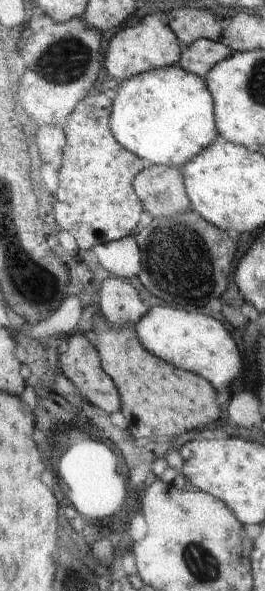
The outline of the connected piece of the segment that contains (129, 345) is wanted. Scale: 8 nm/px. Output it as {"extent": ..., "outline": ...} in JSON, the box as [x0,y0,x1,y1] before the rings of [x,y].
{"extent":[93,315,221,444],"outline":[[[95,315],[94,329],[93,335],[99,342],[99,353],[103,356],[103,369],[118,385],[122,400],[121,412],[127,421],[126,429],[134,435],[136,443],[149,441],[156,444],[156,438],[161,433],[155,431],[165,429],[167,439],[173,439],[219,419],[221,411],[217,405],[217,393],[210,381],[193,371],[172,366],[147,351],[134,326],[115,330],[105,318]]]}

